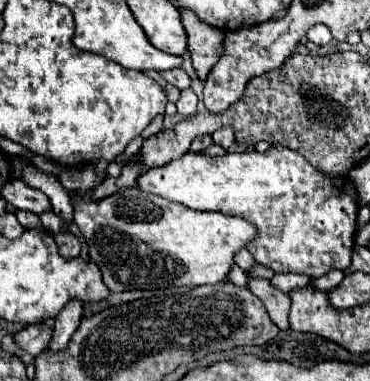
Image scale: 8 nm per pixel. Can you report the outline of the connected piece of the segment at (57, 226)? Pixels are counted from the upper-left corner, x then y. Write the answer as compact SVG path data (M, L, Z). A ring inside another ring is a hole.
M53 211L43 213L43 215L41 215L41 221L43 221L43 225L45 225L47 229L51 229L55 235L61 233L61 231L65 231L65 227L67 227L67 223L65 223L61 217L57 217ZM51 217L53 217L53 219L51 219Z

